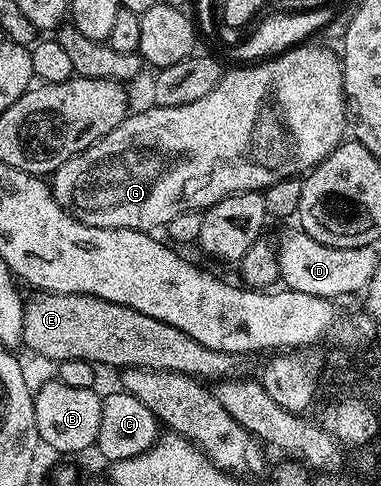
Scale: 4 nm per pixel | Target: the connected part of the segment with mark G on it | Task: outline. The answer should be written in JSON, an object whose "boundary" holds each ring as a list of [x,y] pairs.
{"boundary":[[[307,42],[302,46],[288,48],[286,52],[280,52],[277,56],[264,59],[262,62],[251,62],[246,66],[239,66],[243,68],[235,68],[224,71],[223,77],[217,82],[217,86],[213,86],[213,90],[209,90],[209,94],[205,94],[205,98],[197,98],[197,102],[189,102],[185,106],[173,106],[172,108],[160,108],[158,106],[141,113],[131,112],[126,120],[121,122],[121,126],[117,126],[117,130],[113,130],[109,134],[105,134],[105,138],[101,138],[93,146],[89,146],[81,154],[70,156],[69,159],[60,166],[57,171],[50,177],[49,183],[51,185],[51,192],[55,196],[56,202],[65,209],[73,218],[77,218],[81,222],[85,222],[88,226],[101,226],[102,228],[138,228],[140,230],[156,230],[162,229],[173,218],[177,218],[179,214],[187,211],[206,210],[214,206],[217,202],[221,202],[227,196],[236,196],[238,192],[262,192],[264,188],[273,186],[282,180],[290,180],[292,178],[302,177],[304,174],[315,168],[326,156],[334,150],[339,144],[343,143],[345,139],[345,125],[348,123],[349,117],[347,115],[347,102],[343,99],[343,62],[338,55],[335,56],[327,48],[314,48],[314,43]]]}

